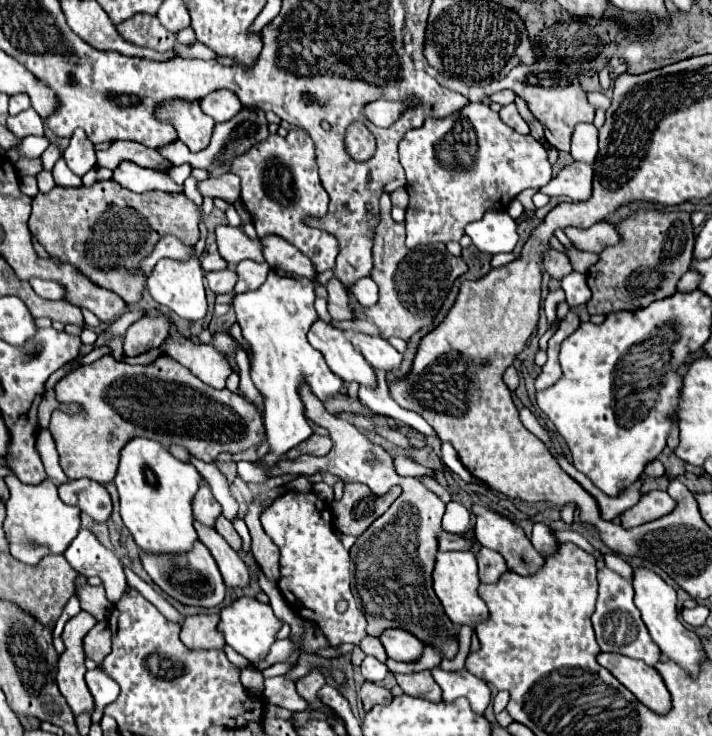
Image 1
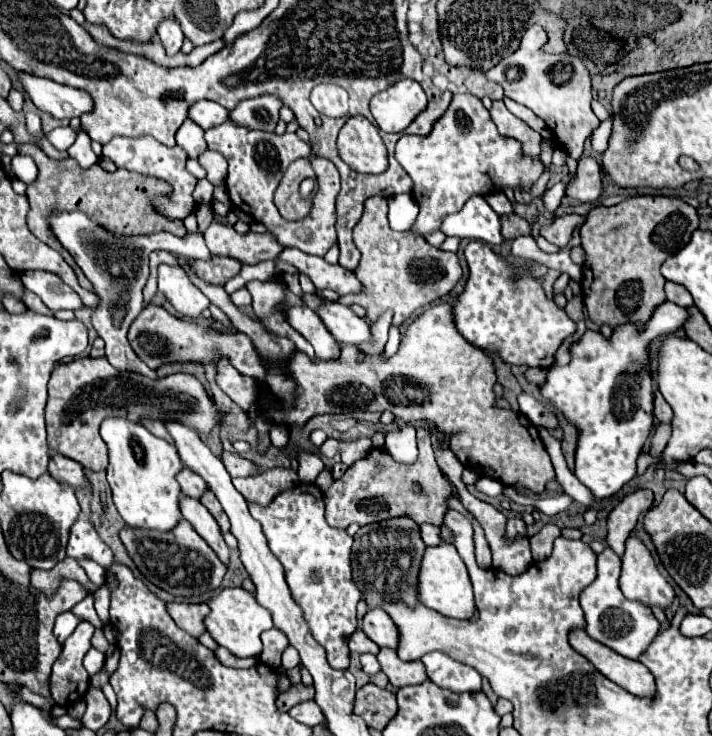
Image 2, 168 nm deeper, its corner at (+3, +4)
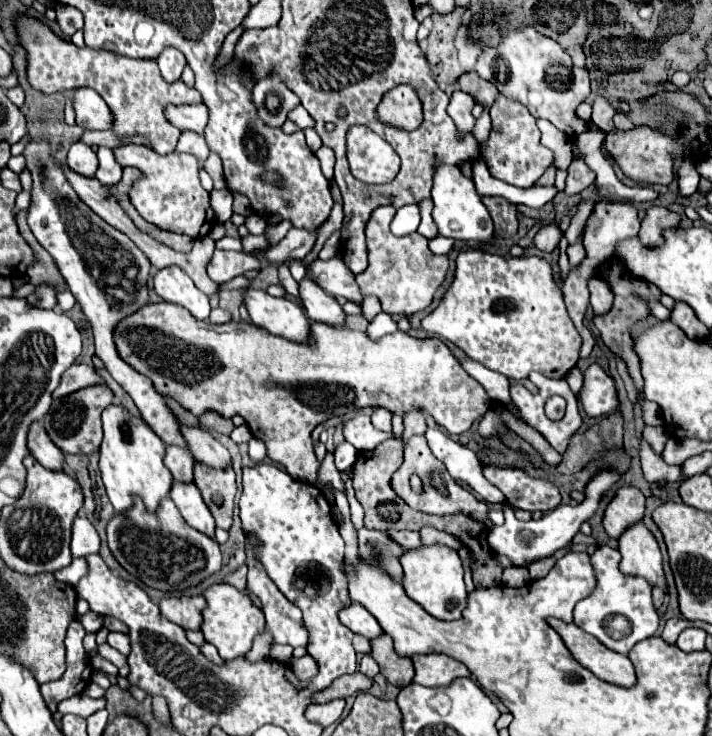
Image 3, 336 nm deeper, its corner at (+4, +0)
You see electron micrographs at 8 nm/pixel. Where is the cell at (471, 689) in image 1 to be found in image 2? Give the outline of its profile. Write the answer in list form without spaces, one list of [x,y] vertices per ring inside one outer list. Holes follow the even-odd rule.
[[[428,653],[422,657],[428,677],[442,689],[452,693],[474,693],[482,689],[482,677],[476,669],[448,659],[444,653]]]

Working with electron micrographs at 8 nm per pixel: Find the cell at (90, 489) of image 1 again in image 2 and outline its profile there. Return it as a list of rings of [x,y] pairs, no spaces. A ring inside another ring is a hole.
[[[52,453],[50,457],[50,465],[48,465],[48,473],[58,479],[58,483],[62,485],[70,485],[74,489],[86,489],[90,487],[90,481],[84,473],[84,467],[68,457],[62,457],[62,455],[56,455]]]

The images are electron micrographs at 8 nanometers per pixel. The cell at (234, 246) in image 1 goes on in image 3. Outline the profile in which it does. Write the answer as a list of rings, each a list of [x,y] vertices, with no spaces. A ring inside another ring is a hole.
[[[291,229],[277,245],[271,245],[263,257],[275,265],[291,259],[305,259],[317,241],[317,229],[315,231],[305,231],[305,229]]]

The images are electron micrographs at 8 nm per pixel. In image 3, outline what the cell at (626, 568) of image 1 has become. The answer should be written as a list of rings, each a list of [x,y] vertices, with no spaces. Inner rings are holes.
[[[619,487],[615,497],[605,509],[603,527],[609,537],[619,537],[629,525],[643,519],[645,513],[645,495],[637,487]]]

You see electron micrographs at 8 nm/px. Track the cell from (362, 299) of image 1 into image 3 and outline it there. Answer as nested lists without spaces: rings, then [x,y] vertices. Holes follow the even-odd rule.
[[[333,257],[333,259],[327,259],[327,261],[317,259],[317,261],[311,263],[309,271],[311,271],[311,279],[321,289],[325,289],[329,295],[345,297],[347,301],[353,301],[353,303],[363,303],[355,275],[343,263],[341,257]]]

